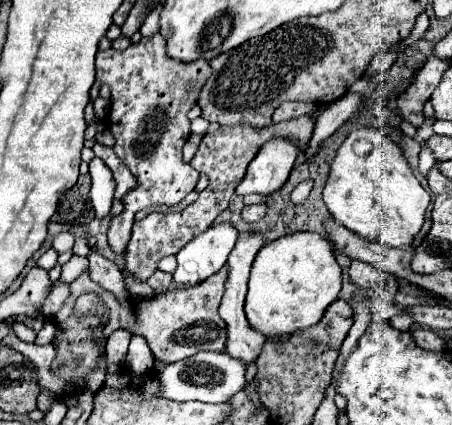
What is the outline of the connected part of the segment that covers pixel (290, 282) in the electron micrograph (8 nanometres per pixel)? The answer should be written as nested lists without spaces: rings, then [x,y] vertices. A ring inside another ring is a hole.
[[[294,232],[264,244],[256,254],[256,260],[250,272],[244,312],[248,314],[250,324],[264,336],[286,338],[296,330],[302,330],[320,322],[324,310],[338,298],[340,290],[342,290],[342,268],[336,262],[332,242],[316,232]]]

